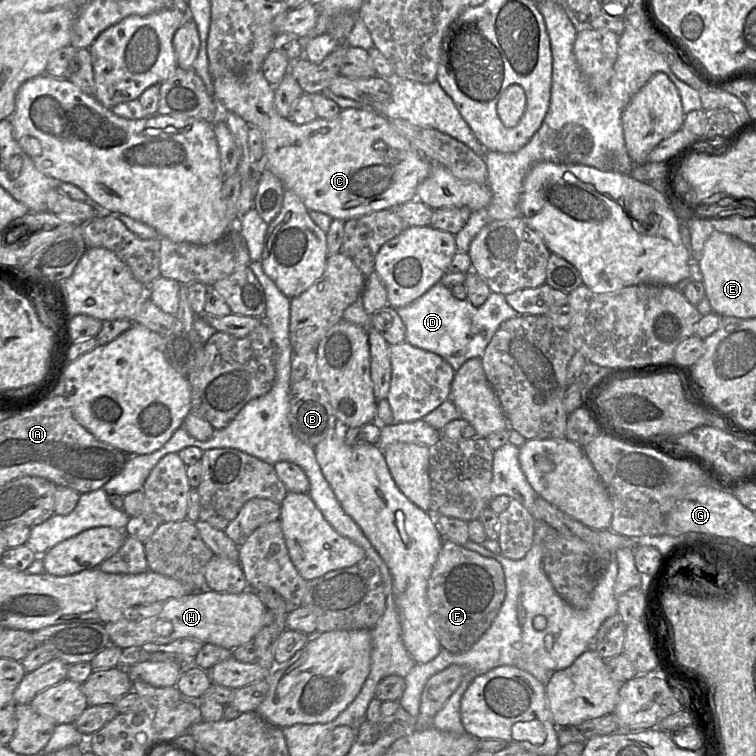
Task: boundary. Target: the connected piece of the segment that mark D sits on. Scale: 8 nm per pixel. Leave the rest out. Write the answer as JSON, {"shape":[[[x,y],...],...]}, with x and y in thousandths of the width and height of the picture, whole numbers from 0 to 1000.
{"shape":[[[582,372],[541,403],[524,410],[537,433],[536,450],[549,459],[579,468],[602,491],[616,478],[636,474],[661,429],[688,417],[672,402],[667,389],[649,386],[642,401],[630,406],[619,396],[602,394],[598,384]]]}

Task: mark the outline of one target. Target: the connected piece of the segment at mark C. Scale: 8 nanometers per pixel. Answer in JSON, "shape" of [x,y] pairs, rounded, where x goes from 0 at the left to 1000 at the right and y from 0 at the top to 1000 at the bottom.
{"shape":[[[347,93],[333,98],[298,99],[282,104],[282,126],[284,132],[290,134],[303,148],[308,148],[319,155],[331,168],[337,168],[345,173],[349,185],[348,222],[357,225],[366,235],[369,235],[377,250],[388,253],[409,279],[415,278],[427,280],[438,286],[440,290],[459,292],[491,280],[522,275],[529,270],[552,263],[552,249],[567,230],[571,214],[553,201],[536,181],[524,175],[512,155],[496,148],[496,146],[458,143],[451,144],[450,149],[440,157],[426,157],[419,155],[413,161],[394,165],[382,157],[372,155],[364,146],[362,115],[364,114],[356,111],[351,104]]]}

